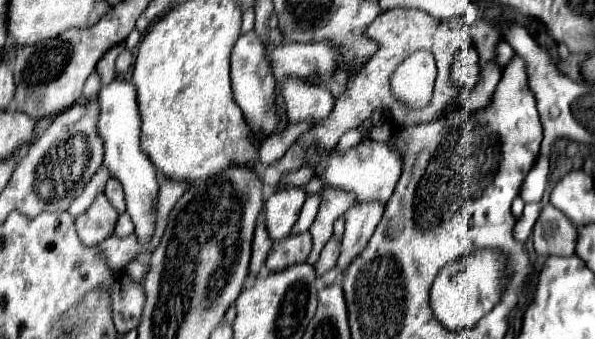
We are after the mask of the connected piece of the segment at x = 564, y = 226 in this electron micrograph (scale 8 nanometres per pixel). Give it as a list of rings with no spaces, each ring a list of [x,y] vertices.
[[[545,205],[533,227],[533,249],[537,255],[573,255],[577,227],[555,207]]]

